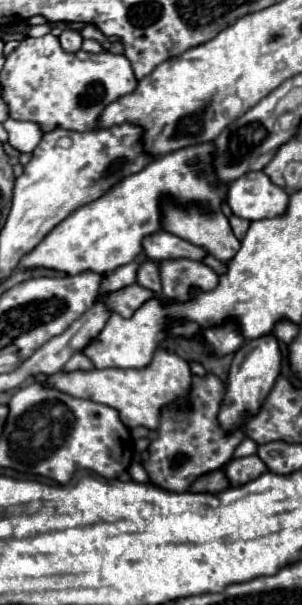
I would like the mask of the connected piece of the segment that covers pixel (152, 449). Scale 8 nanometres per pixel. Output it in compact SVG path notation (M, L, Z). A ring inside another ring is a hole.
M195 375L189 413L173 413L177 409L165 409L161 425L157 429L157 439L149 445L149 459L143 463L153 485L161 485L161 489L169 489L173 493L183 493L197 477L215 469L223 469L229 463L235 447L241 443L245 433L241 429L237 429L235 433L225 433L217 425L217 411L223 393L225 387L215 375L207 375L205 379Z

